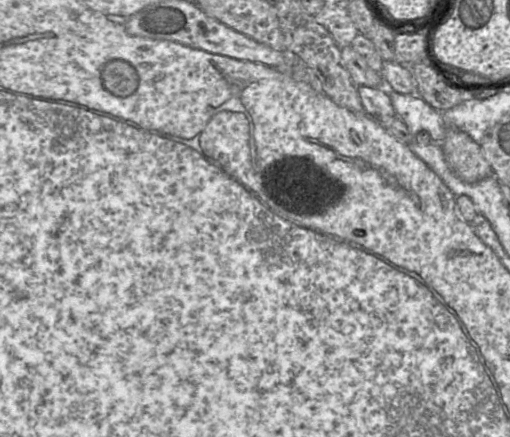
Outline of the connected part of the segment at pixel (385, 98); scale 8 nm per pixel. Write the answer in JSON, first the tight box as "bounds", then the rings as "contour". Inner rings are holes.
{"bounds":[358,86,412,144],"contour":[[[359,86],[358,93],[367,115],[381,123],[384,129],[404,144],[412,142],[412,135],[405,122],[395,114],[390,91],[384,87]]]}

